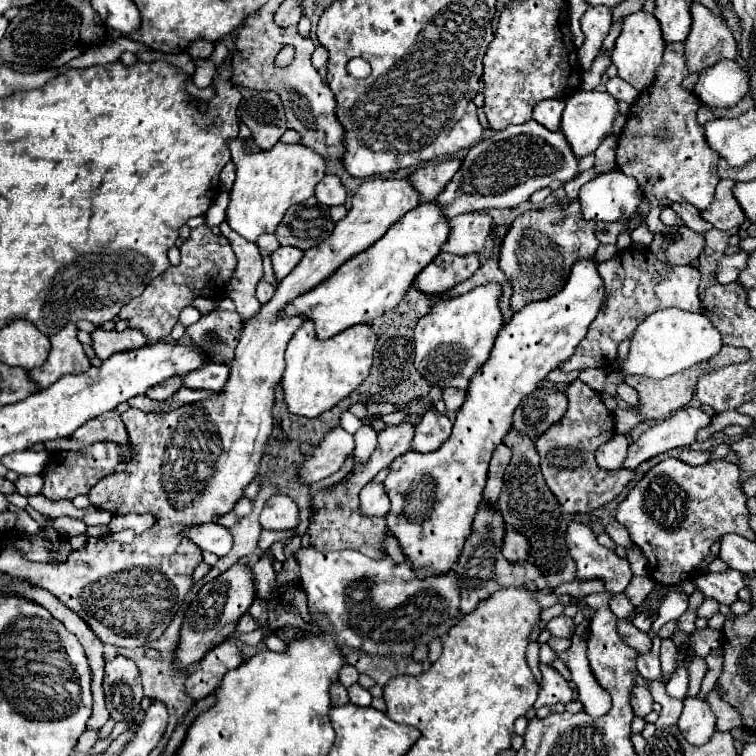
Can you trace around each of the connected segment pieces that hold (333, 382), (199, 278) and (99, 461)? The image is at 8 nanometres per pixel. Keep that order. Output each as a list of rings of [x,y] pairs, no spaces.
[[[304,322],[288,342],[286,370],[280,378],[284,402],[290,414],[316,418],[334,408],[350,392],[354,392],[368,376],[372,354],[376,350],[376,334],[368,324],[350,326],[330,340],[316,340],[312,322]]]
[[[208,226],[194,228],[190,238],[180,246],[182,262],[178,266],[170,266],[162,276],[154,278],[152,284],[146,286],[142,296],[130,300],[118,314],[120,320],[128,322],[128,328],[136,328],[144,332],[150,342],[158,342],[170,336],[174,324],[178,322],[180,310],[190,306],[196,298],[196,286],[208,286],[202,290],[204,296],[222,294],[224,286],[230,282],[236,268],[236,254],[230,248],[230,242],[224,236],[214,236]]]
[[[104,440],[104,442],[94,442],[90,446],[84,446],[76,452],[58,452],[58,454],[52,454],[50,460],[46,462],[46,468],[44,472],[40,474],[42,480],[44,480],[44,486],[42,486],[42,494],[48,498],[48,500],[74,500],[76,496],[80,494],[88,494],[90,488],[102,480],[104,476],[112,474],[116,470],[116,466],[120,462],[126,462],[130,460],[130,456],[134,454],[132,448],[122,448],[118,442],[110,442],[110,440]]]

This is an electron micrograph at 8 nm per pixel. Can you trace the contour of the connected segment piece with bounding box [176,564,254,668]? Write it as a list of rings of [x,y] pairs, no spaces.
[[[236,564],[224,574],[220,574],[218,578],[206,582],[196,594],[196,598],[190,602],[184,614],[184,622],[180,628],[180,640],[176,646],[176,666],[186,668],[198,662],[210,648],[224,642],[236,630],[240,616],[248,612],[252,602],[254,602],[252,570],[242,564]]]

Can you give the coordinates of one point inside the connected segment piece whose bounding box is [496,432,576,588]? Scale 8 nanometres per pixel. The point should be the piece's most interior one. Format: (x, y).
(526, 503)

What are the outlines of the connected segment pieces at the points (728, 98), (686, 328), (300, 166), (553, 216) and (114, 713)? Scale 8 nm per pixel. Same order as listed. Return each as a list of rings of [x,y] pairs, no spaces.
[[[720,60],[700,72],[694,92],[706,106],[728,108],[746,96],[746,82],[746,72],[734,60]]]
[[[668,308],[668,310],[654,312],[634,330],[626,360],[622,364],[612,362],[610,370],[618,372],[622,378],[638,374],[638,376],[660,380],[676,372],[682,372],[684,368],[690,368],[698,362],[710,360],[720,352],[720,348],[722,348],[720,332],[706,316],[690,314],[678,308]]]
[[[236,138],[228,148],[232,152],[232,162],[236,164],[236,180],[226,208],[226,222],[234,232],[250,242],[256,242],[260,234],[274,232],[286,210],[292,204],[300,204],[314,196],[316,184],[326,174],[324,158],[300,144],[292,146],[278,142],[272,150],[244,154],[243,140]]]
[[[572,202],[570,206],[562,208],[558,204],[552,204],[548,208],[542,210],[532,210],[532,212],[524,212],[522,216],[518,216],[512,224],[512,230],[506,234],[502,250],[500,250],[500,268],[502,272],[508,276],[508,280],[512,282],[512,298],[510,298],[510,306],[514,312],[522,310],[528,302],[534,300],[546,300],[550,296],[554,296],[556,292],[560,292],[570,276],[570,268],[574,266],[574,262],[578,260],[586,260],[592,258],[596,248],[600,246],[598,238],[596,238],[596,224],[594,222],[586,222],[580,214],[580,204]]]
[[[124,656],[106,660],[104,666],[104,696],[110,718],[116,722],[130,722],[140,712],[142,682],[138,666]]]

